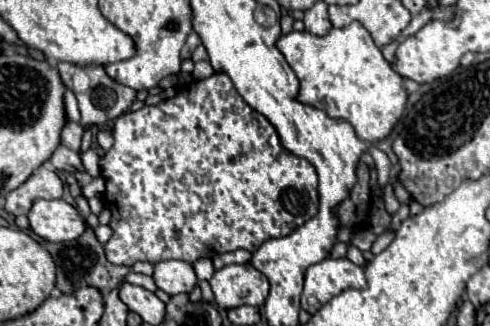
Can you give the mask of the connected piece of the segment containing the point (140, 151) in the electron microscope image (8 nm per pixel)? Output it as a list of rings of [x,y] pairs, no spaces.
[[[215,72],[209,78],[203,80],[193,80],[187,86],[183,86],[175,98],[171,100],[163,100],[155,106],[143,106],[137,112],[125,112],[123,116],[119,116],[115,120],[115,126],[111,130],[113,134],[113,148],[101,158],[99,166],[103,168],[103,178],[107,182],[107,192],[105,192],[105,206],[111,210],[113,218],[111,218],[111,228],[113,228],[113,236],[111,240],[105,244],[105,254],[107,260],[113,264],[125,264],[125,266],[133,266],[137,260],[145,260],[145,262],[161,262],[161,260],[169,260],[169,258],[177,258],[177,260],[185,260],[185,262],[195,262],[203,256],[217,256],[223,252],[233,252],[237,248],[255,252],[265,240],[271,238],[283,238],[287,234],[291,234],[295,228],[299,228],[301,224],[305,224],[307,220],[311,220],[317,210],[319,210],[319,192],[317,192],[317,172],[313,168],[313,164],[301,156],[291,154],[289,150],[285,150],[281,146],[279,134],[277,130],[271,126],[271,122],[261,116],[259,112],[255,112],[235,90],[231,78],[223,72]]]

